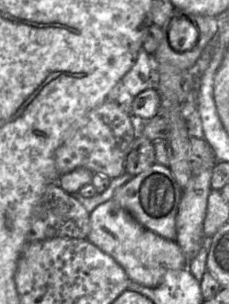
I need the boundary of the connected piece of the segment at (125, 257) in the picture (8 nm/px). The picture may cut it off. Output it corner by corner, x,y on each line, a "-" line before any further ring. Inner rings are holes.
113,199
98,205
89,213
90,232
87,240
101,251
111,256
126,272
128,278
146,287
158,286
164,275
171,270
188,268
189,260
183,254
176,241
171,241
143,227
128,211
120,207

